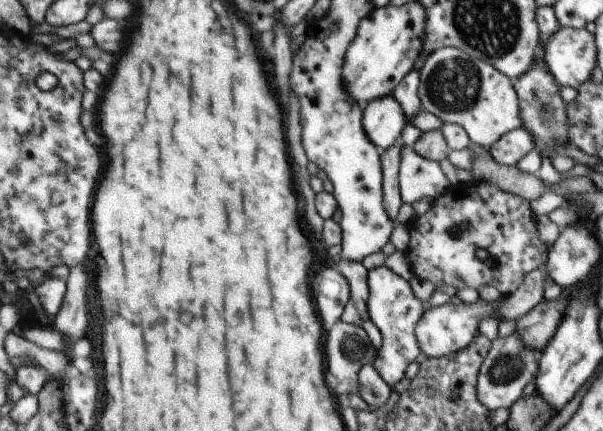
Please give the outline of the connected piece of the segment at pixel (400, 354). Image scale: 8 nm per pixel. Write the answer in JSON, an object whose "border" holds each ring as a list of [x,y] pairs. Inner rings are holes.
{"border":[[[385,265],[369,271],[369,288],[371,321],[378,327],[382,335],[382,345],[373,364],[392,389],[394,383],[404,377],[406,366],[414,361],[419,353],[415,338],[415,325],[425,307],[412,293],[407,280],[402,279]]]}

